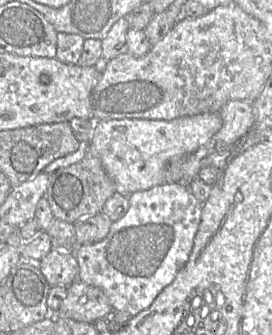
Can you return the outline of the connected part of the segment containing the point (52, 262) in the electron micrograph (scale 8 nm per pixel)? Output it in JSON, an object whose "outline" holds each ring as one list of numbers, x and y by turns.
{"outline":[[52,249,39,262,50,286,69,286,78,280,79,265,73,252]]}

